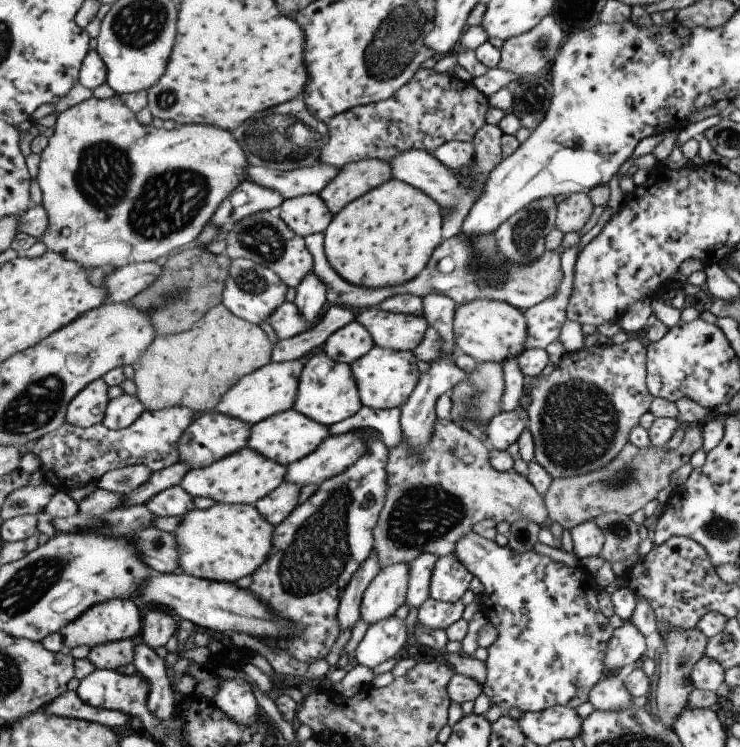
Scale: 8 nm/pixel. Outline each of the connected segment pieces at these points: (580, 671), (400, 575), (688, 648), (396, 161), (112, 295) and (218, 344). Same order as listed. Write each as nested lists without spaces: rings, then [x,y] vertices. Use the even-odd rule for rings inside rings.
[[[474,530],[461,538],[456,546],[456,551],[453,553],[460,558],[460,561],[477,577],[484,586],[484,592],[478,598],[480,612],[493,623],[498,630],[499,636],[487,648],[488,656],[485,660],[487,665],[487,680],[484,684],[484,694],[488,696],[492,704],[497,705],[502,714],[507,714],[511,708],[518,708],[522,713],[544,711],[553,707],[571,707],[576,709],[580,704],[588,700],[588,692],[597,684],[598,680],[605,673],[604,656],[607,654],[605,646],[608,646],[607,640],[611,638],[611,624],[607,622],[607,618],[603,614],[599,614],[597,608],[597,600],[595,600],[595,582],[591,578],[591,574],[587,574],[587,570],[581,566],[565,568],[561,563],[556,563],[551,558],[544,555],[539,555],[535,551],[529,551],[525,554],[518,555],[507,544],[499,546],[495,540],[488,539],[480,535]]]
[[[397,563],[385,567],[365,591],[362,619],[368,624],[393,616],[408,601],[410,564]]]
[[[696,626],[690,629],[667,627],[664,633],[659,635],[663,642],[663,649],[658,656],[659,661],[656,666],[657,683],[654,691],[656,715],[665,728],[672,730],[673,720],[685,708],[687,696],[694,689],[689,680],[689,673],[693,664],[704,655],[707,638]]]
[[[411,149],[401,153],[389,162],[392,164],[395,179],[405,181],[415,188],[425,191],[439,203],[443,210],[444,239],[450,239],[462,232],[465,219],[476,205],[477,199],[484,194],[488,185],[485,179],[475,179],[472,183],[468,183],[465,172],[454,171],[427,151]]]
[[[143,261],[131,263],[115,269],[113,274],[107,274],[103,280],[103,287],[108,288],[110,302],[129,303],[141,292],[146,291],[163,272],[159,262]]]
[[[222,302],[213,307],[191,330],[157,336],[148,351],[133,365],[136,396],[147,411],[189,407],[195,412],[214,412],[229,388],[234,387],[244,376],[272,362],[274,348],[275,344],[269,340],[261,326],[237,316]]]

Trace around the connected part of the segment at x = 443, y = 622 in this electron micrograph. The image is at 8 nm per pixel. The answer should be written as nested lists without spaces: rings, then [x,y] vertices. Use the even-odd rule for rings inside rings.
[[[429,597],[418,609],[417,618],[420,620],[421,628],[445,629],[452,627],[458,620],[463,618],[465,604],[461,600],[454,603],[435,600]]]

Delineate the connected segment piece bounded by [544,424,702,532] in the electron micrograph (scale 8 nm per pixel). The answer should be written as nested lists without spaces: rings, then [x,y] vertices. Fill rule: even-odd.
[[[688,425],[681,443],[674,450],[662,452],[660,447],[653,445],[640,449],[627,442],[620,454],[599,470],[576,477],[552,479],[552,485],[544,495],[550,522],[557,522],[571,532],[578,524],[591,521],[603,513],[629,517],[635,510],[655,499],[657,492],[668,485],[672,472],[684,465],[701,446],[700,426]]]

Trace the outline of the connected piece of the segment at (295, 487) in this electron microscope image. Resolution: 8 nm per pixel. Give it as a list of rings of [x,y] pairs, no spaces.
[[[285,481],[271,495],[267,495],[257,504],[261,514],[270,523],[279,526],[299,506],[301,485]]]

